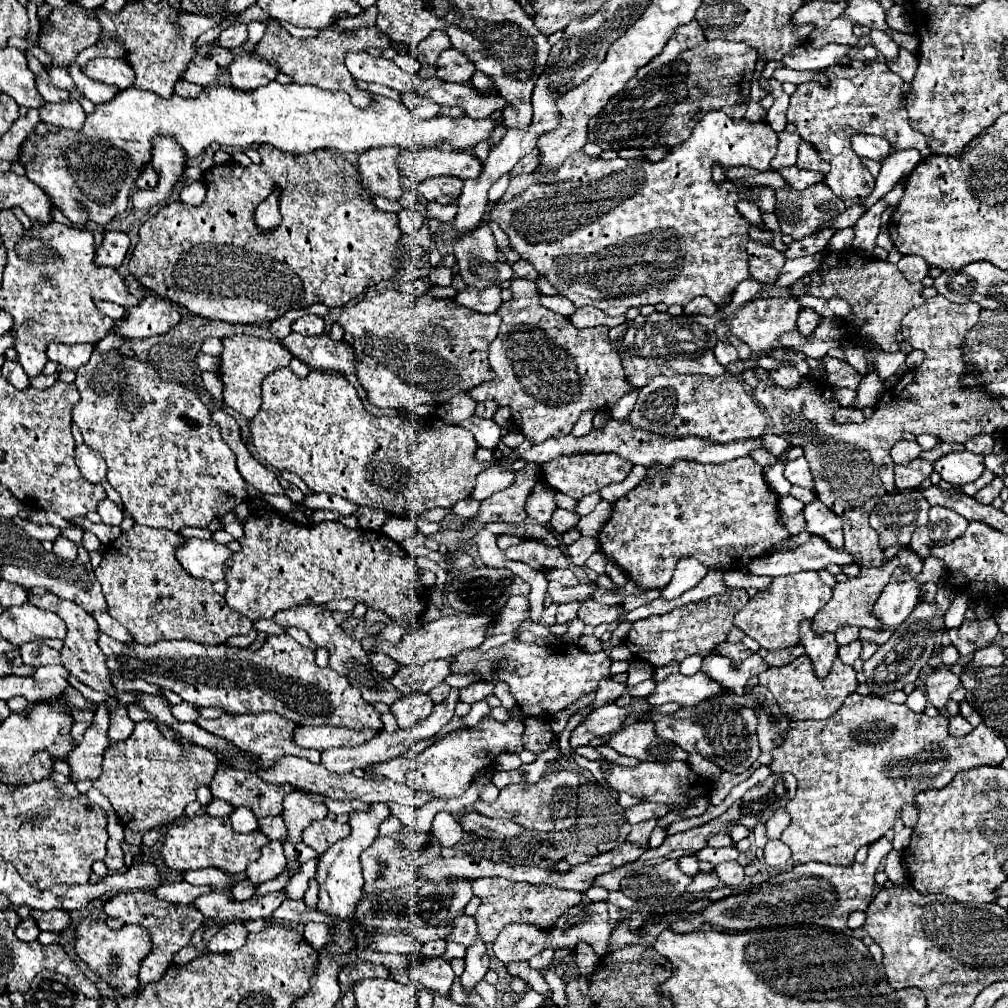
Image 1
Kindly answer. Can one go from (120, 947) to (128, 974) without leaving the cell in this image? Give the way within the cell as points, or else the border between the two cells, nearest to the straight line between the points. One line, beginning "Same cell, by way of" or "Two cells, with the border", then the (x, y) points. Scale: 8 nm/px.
Same cell, by way of (127, 955)

